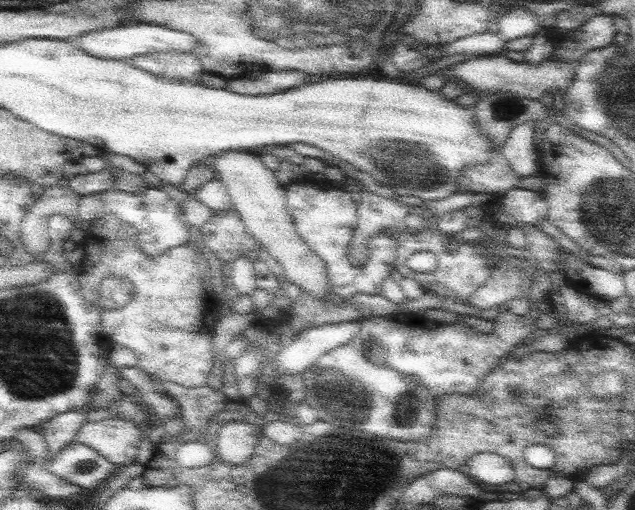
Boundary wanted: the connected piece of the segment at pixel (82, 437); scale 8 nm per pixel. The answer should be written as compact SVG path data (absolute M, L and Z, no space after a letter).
M122 418L85 423L77 439L116 465L135 463L141 436L137 424Z

